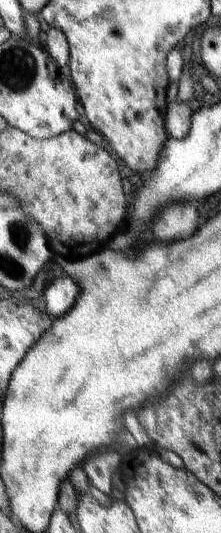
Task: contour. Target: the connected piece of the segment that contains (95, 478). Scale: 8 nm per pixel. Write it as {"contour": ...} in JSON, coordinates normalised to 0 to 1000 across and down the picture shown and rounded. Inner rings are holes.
{"contour":[[[516,846],[493,848],[434,857],[434,861],[389,859],[362,872],[371,884],[389,887],[403,910],[434,914],[443,921],[462,921],[484,931],[507,921],[502,889],[516,884],[516,876],[534,872],[548,880],[552,872],[552,857]]]}

